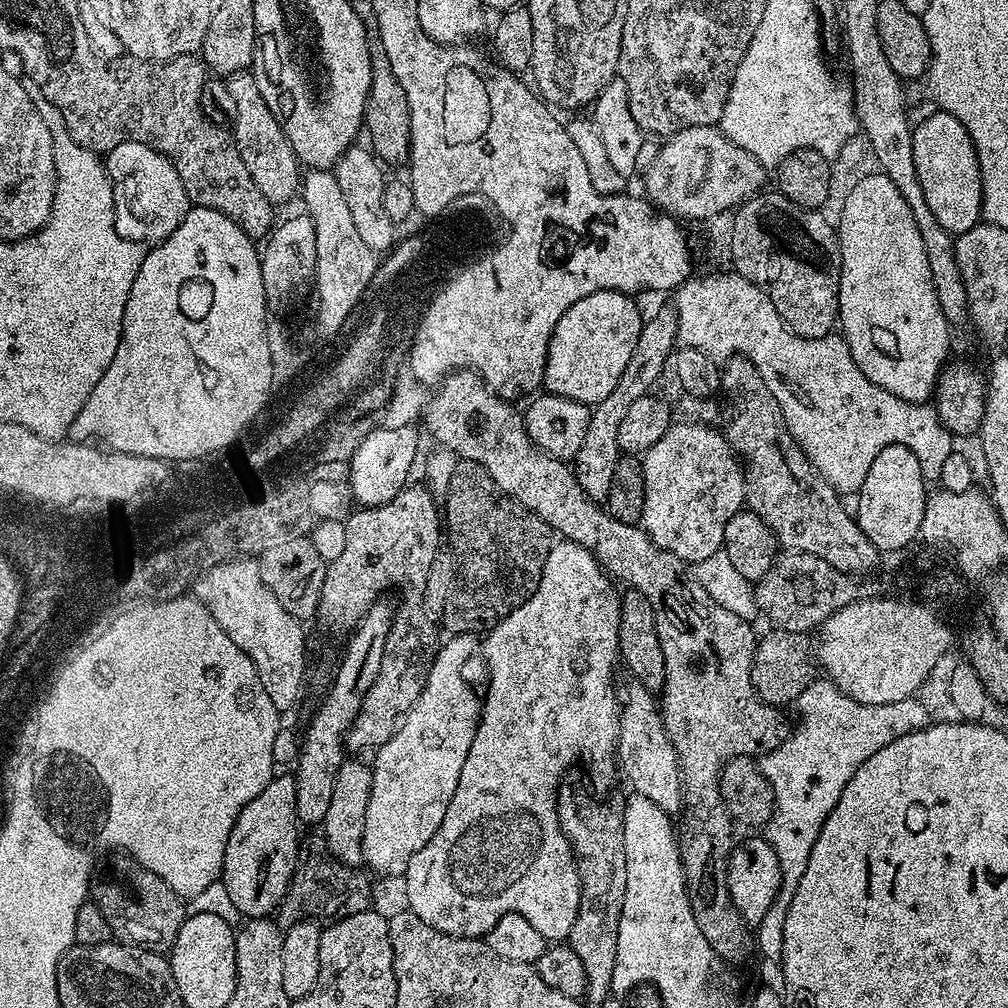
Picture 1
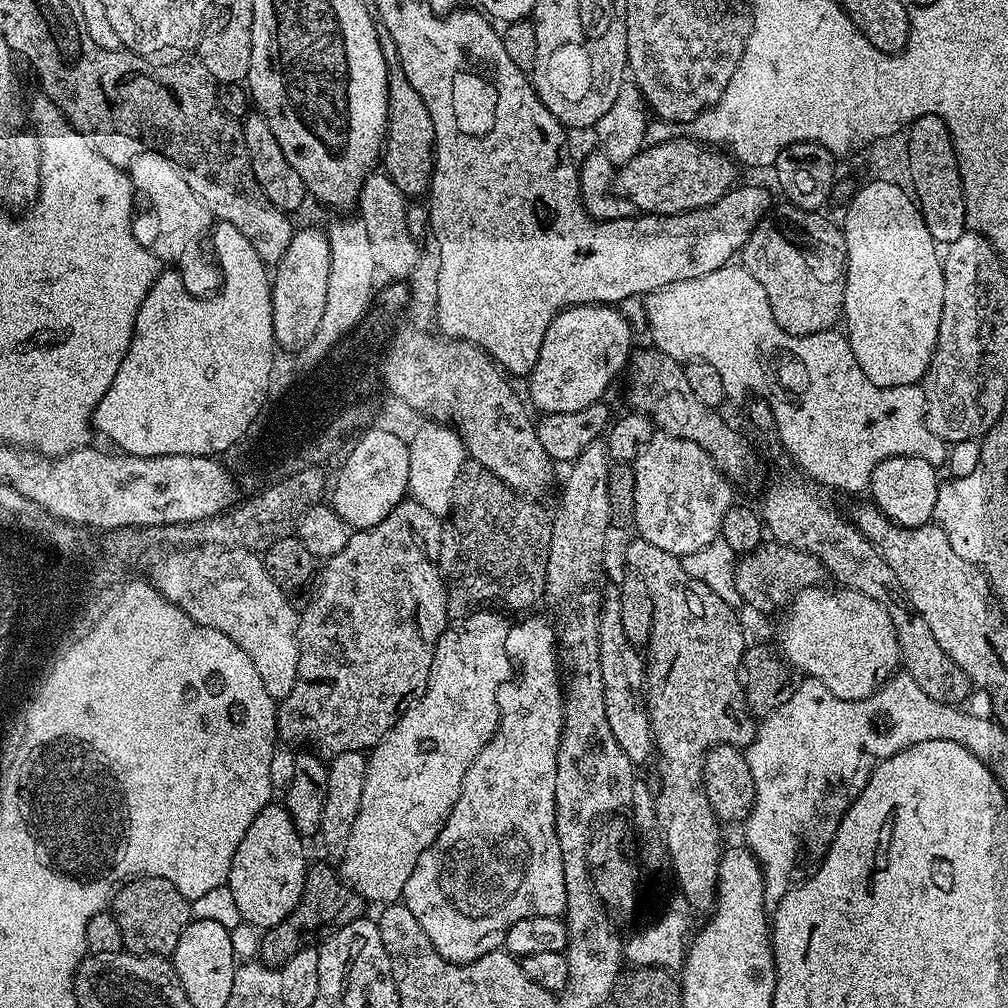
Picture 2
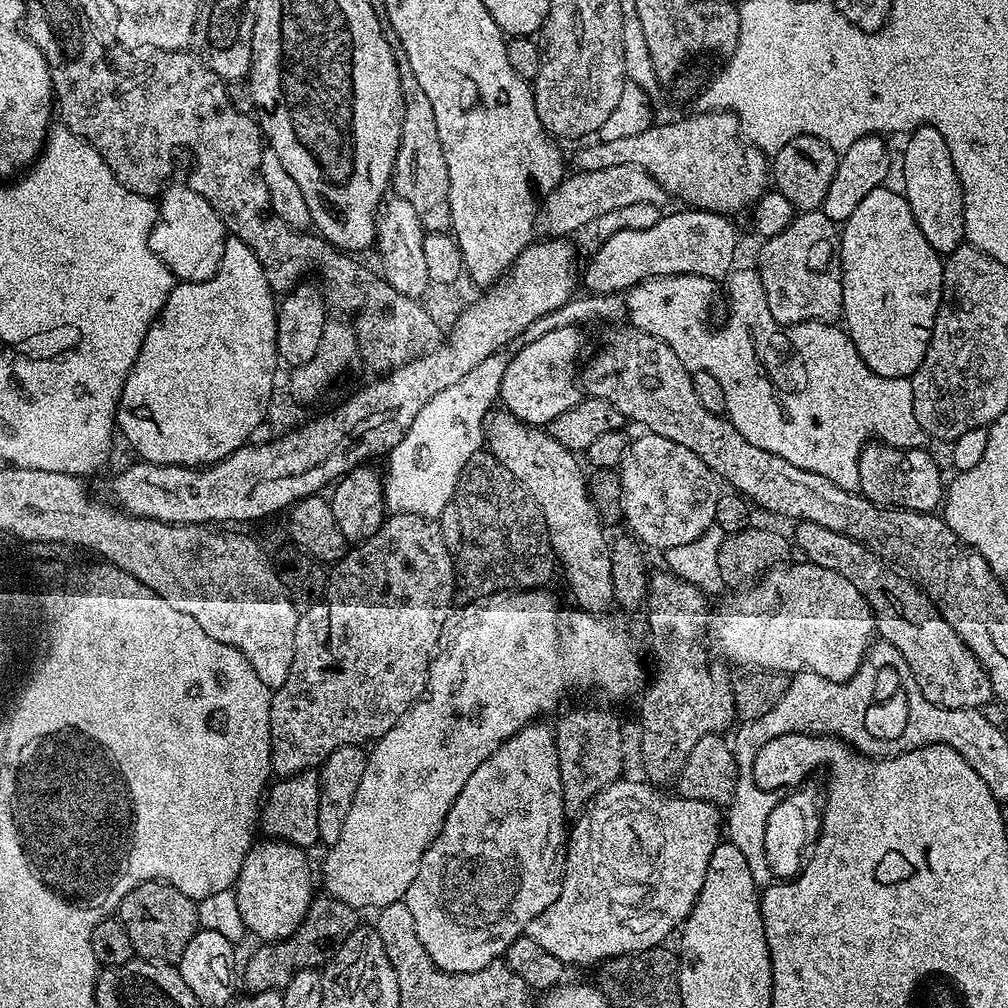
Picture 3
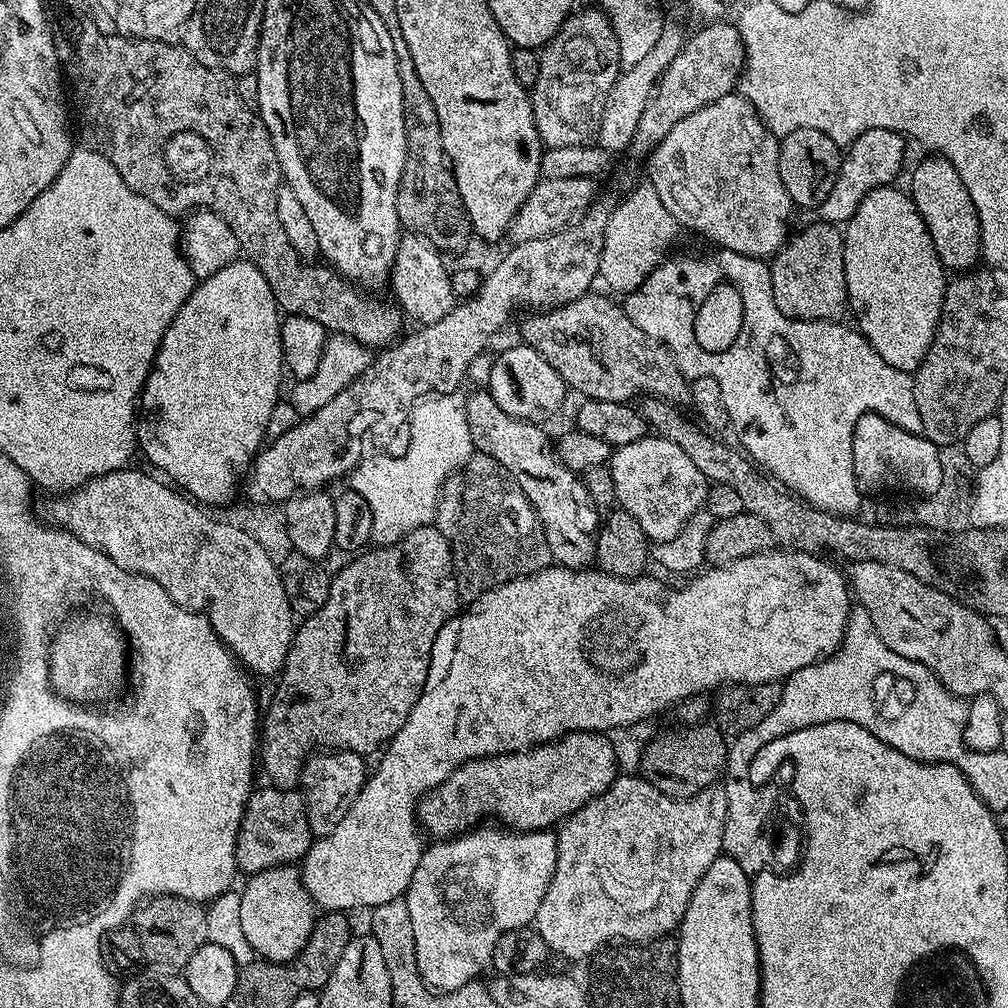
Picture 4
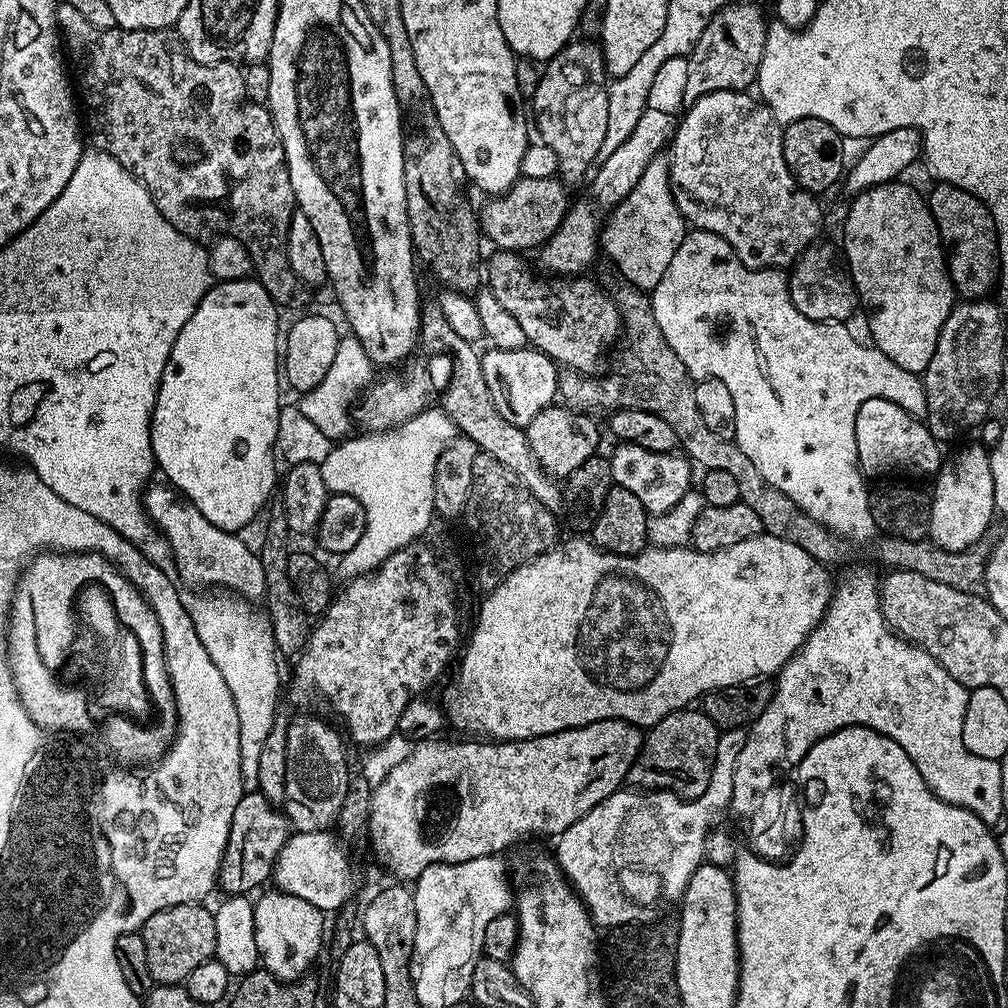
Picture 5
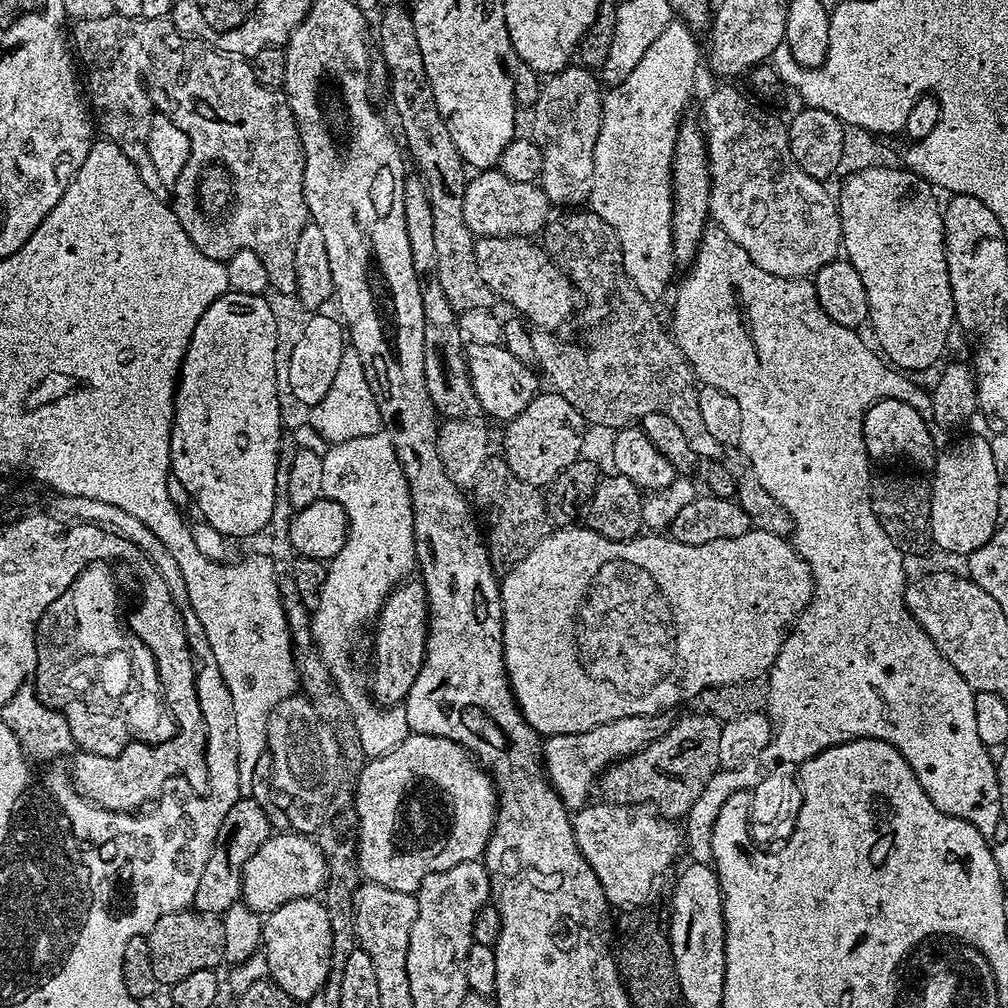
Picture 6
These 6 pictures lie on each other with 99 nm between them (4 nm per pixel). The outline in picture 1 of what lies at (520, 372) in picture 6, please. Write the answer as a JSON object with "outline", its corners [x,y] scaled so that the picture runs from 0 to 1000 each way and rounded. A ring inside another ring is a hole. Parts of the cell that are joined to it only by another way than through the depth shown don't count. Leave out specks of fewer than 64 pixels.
{"outline":[[[597,288],[569,300],[554,315],[540,368],[539,384],[547,392],[589,403],[613,383],[613,375],[617,375],[617,367],[621,367],[621,359],[629,351],[633,331],[639,326],[640,314],[635,313],[635,306],[627,298],[622,290]]]}

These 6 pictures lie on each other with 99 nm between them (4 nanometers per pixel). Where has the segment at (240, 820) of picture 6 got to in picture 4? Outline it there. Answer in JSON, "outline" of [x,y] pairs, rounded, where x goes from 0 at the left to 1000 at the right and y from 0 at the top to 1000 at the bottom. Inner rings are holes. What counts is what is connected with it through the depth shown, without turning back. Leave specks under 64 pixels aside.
{"outline":[[[261,781],[246,789],[234,832],[234,860],[242,867],[268,863],[277,857],[293,858],[301,854],[312,832],[306,818],[302,787],[289,782]]]}

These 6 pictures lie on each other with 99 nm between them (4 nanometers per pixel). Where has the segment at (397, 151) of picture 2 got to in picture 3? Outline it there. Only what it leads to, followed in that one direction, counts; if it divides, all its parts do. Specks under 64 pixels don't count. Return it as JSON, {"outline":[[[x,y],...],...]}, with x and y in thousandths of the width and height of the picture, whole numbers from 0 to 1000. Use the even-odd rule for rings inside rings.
{"outline":[[[386,31],[385,41],[391,54],[391,62],[395,65],[397,88],[401,94],[399,133],[395,141],[393,160],[389,163],[388,186],[392,193],[407,200],[407,204],[411,204],[411,212],[415,212],[415,220],[419,220],[422,231],[444,230],[448,225],[446,173],[442,169],[442,157],[438,149],[438,141],[435,137],[435,121],[431,121],[431,105],[427,105],[427,97],[423,97],[419,85],[415,85],[415,77],[411,77],[411,69],[407,69],[403,50],[399,50],[399,42],[395,42],[395,34]]]}

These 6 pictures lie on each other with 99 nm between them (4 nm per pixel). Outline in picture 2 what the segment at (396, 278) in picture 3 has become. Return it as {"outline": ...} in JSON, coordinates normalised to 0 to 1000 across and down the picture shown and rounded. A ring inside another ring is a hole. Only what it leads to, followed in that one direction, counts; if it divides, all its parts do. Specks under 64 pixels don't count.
{"outline":[[[370,173],[361,178],[355,199],[355,217],[363,224],[374,267],[380,273],[382,270],[385,274],[391,274],[387,276],[405,276],[416,258],[418,247],[415,238],[404,227],[405,205],[403,195],[383,173]]]}

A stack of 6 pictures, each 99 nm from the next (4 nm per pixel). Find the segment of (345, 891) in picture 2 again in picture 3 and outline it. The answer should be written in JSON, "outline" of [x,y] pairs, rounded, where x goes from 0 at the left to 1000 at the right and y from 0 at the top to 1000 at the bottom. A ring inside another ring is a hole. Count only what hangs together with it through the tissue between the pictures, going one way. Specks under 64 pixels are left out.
{"outline":[[[324,887],[311,888],[304,911],[283,933],[272,933],[257,938],[258,941],[240,956],[240,976],[247,985],[280,982],[302,960],[316,961],[325,955],[327,946],[334,944],[338,935],[355,919],[354,902]]]}

